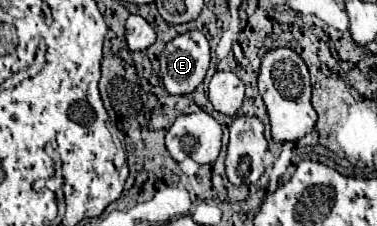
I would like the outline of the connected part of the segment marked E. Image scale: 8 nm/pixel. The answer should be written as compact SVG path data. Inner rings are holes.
M199 30L179 34L165 44L159 62L165 90L175 96L191 94L207 74L211 62L209 42Z

